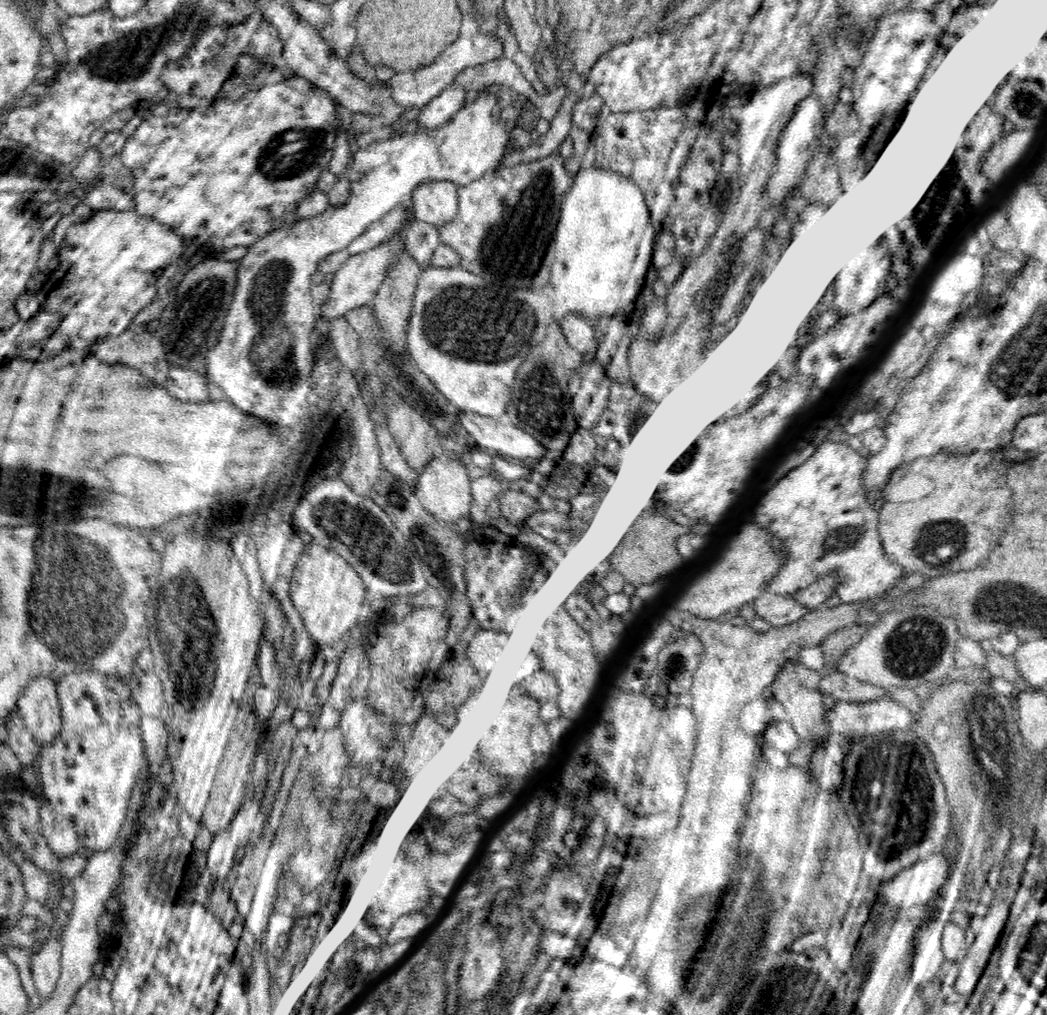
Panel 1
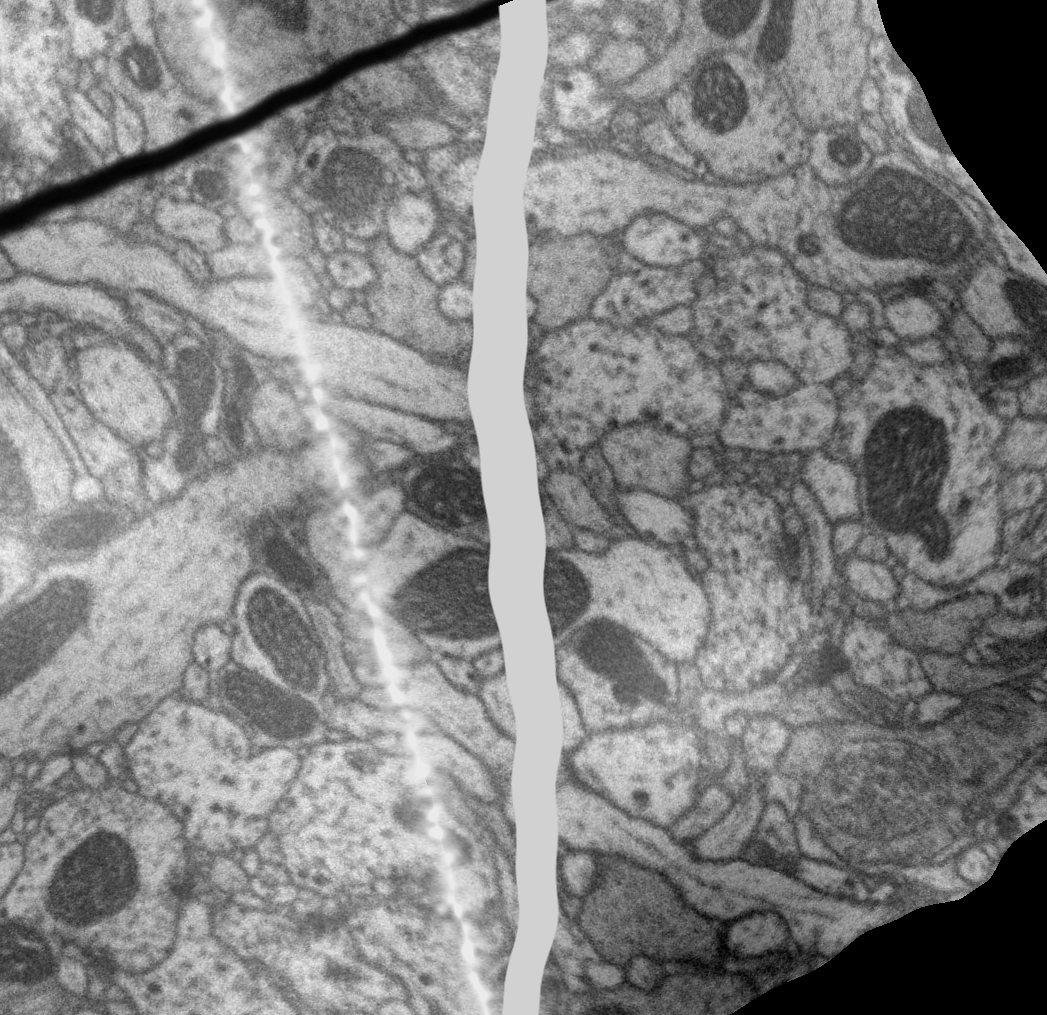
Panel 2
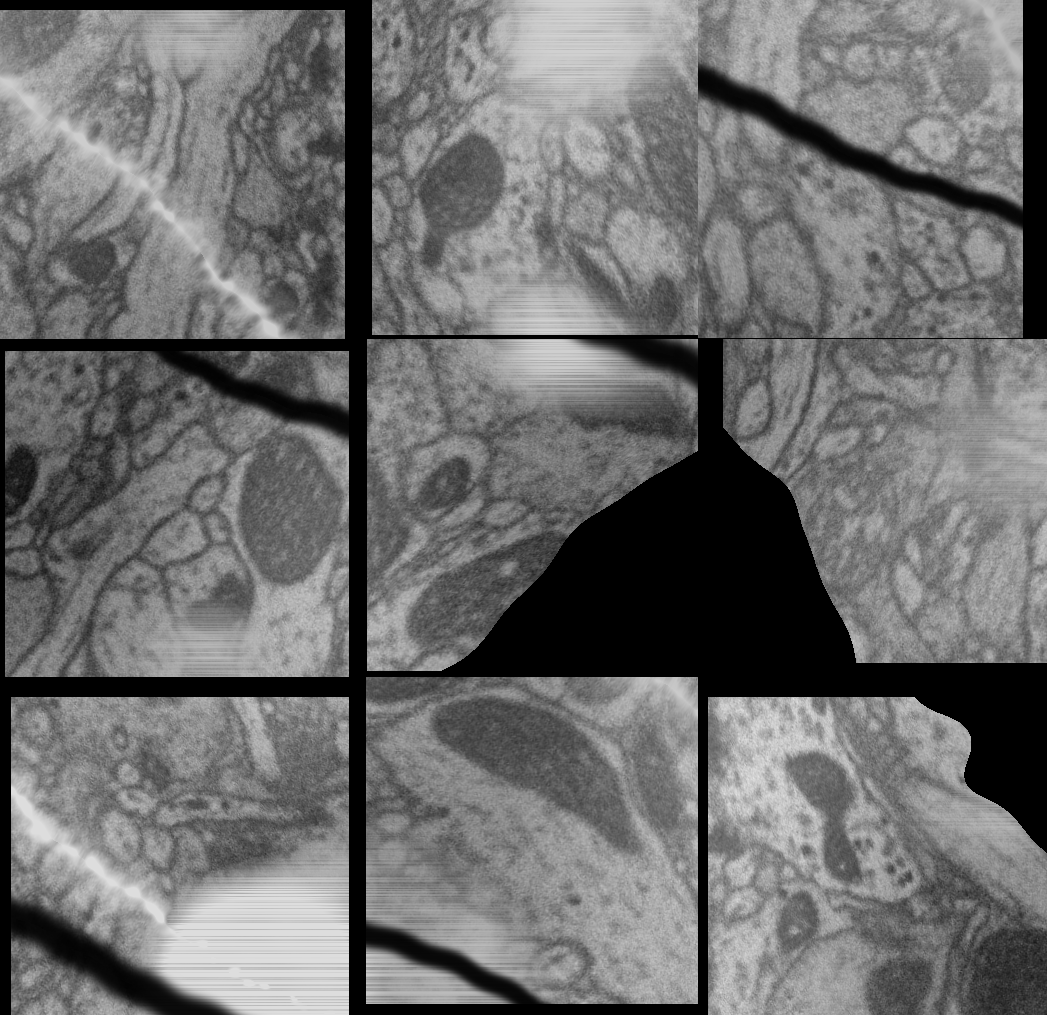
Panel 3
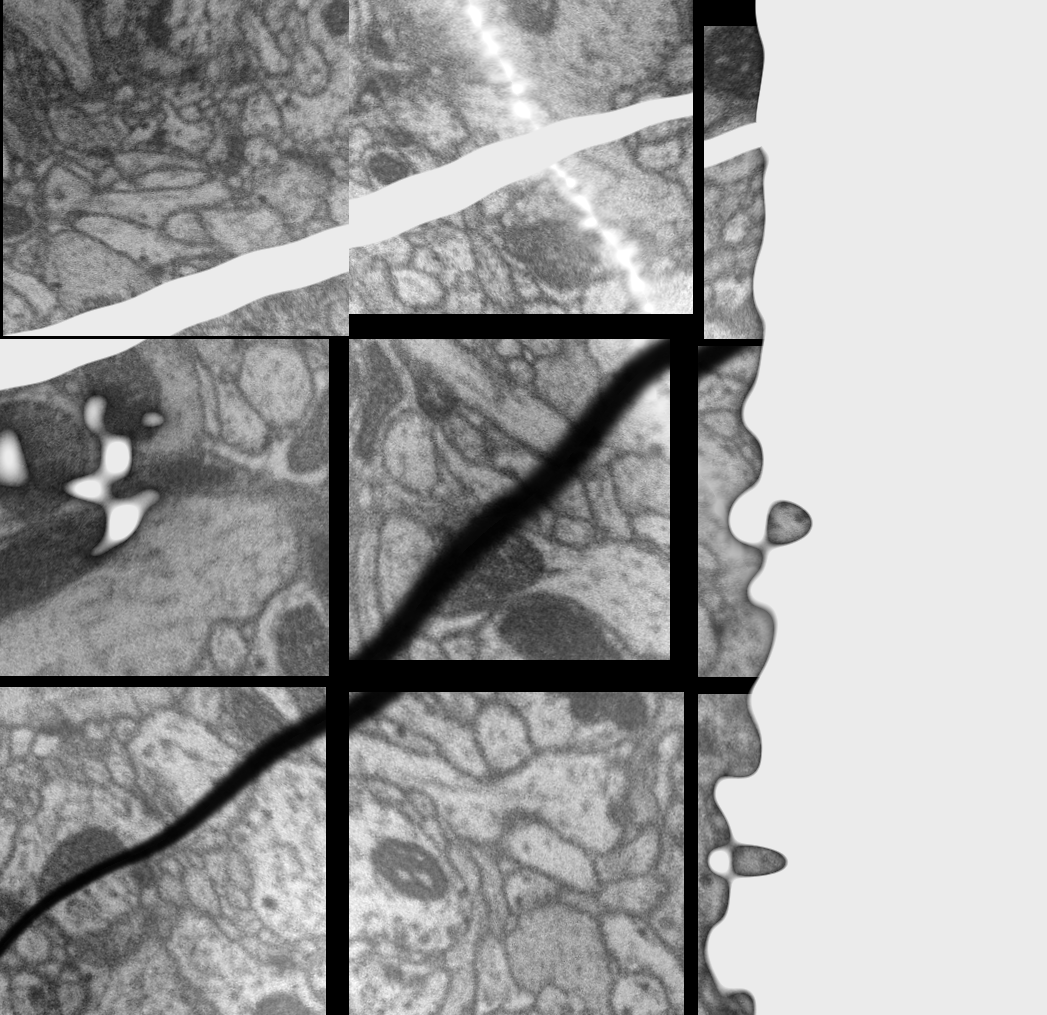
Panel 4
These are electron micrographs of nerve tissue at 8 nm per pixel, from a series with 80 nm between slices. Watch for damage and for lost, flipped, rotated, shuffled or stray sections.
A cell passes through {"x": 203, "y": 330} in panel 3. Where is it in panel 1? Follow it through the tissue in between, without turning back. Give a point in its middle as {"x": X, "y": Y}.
{"x": 492, "y": 650}

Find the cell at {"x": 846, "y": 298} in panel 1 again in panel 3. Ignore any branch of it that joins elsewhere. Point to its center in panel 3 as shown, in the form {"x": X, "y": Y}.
{"x": 415, "y": 150}

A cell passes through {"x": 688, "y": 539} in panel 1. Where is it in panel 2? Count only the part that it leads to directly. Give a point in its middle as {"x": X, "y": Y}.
{"x": 460, "y": 300}

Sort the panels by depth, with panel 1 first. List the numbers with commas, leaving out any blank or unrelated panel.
1, 4, 2, 3

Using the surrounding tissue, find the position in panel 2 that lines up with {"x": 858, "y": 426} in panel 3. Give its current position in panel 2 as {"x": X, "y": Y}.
{"x": 789, "y": 809}

